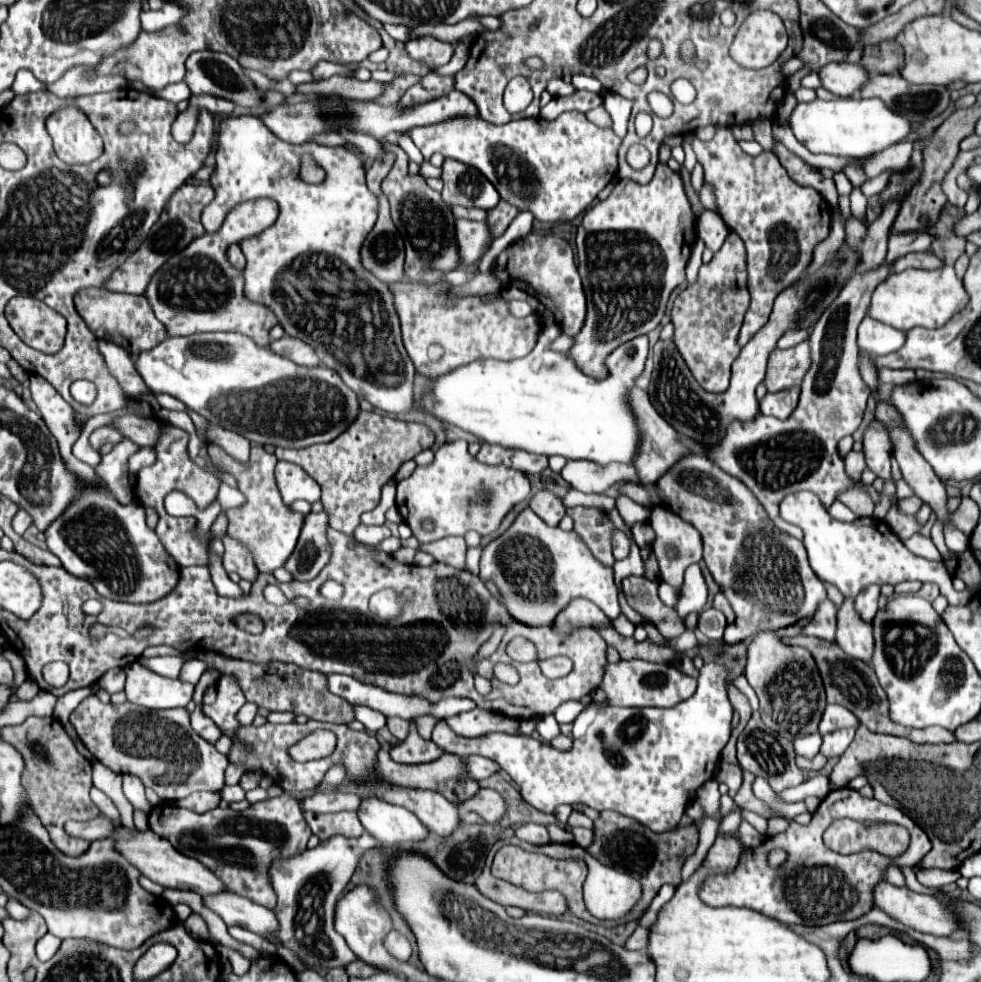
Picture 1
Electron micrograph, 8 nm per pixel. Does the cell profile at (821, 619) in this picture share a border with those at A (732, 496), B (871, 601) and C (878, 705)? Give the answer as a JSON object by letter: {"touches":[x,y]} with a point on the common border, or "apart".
{"A":{"touches":[816,608]},"B":"apart","C":{"touches":[817,637]}}

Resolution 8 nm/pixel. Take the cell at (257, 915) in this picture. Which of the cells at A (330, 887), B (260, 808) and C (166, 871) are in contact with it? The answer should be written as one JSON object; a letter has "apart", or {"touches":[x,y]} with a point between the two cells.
{"A":{"touches":[277,921]},"B":{"touches":[249,899]},"C":{"touches":[214,893]}}

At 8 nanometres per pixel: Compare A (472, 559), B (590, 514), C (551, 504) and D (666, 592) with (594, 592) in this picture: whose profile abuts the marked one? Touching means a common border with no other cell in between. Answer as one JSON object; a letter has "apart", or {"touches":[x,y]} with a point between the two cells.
{"A":{"touches":[479,560]},"B":{"touches":[590,551]},"C":{"touches":[541,518]},"D":"apart"}

